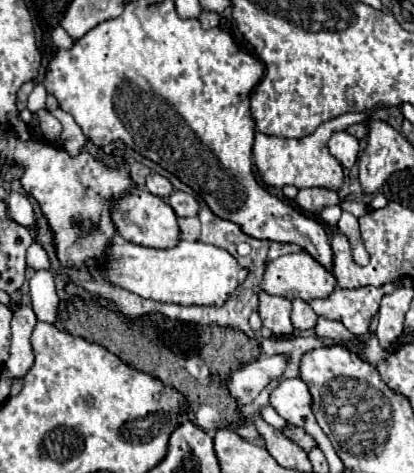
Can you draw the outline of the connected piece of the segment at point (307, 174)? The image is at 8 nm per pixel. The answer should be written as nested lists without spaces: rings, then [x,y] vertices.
[[[345,113],[341,117],[335,117],[321,127],[317,127],[311,135],[301,137],[301,139],[281,139],[281,137],[271,137],[265,133],[255,133],[255,143],[253,143],[253,161],[257,167],[259,177],[271,185],[271,187],[285,187],[285,185],[295,185],[297,189],[307,189],[307,187],[325,187],[339,191],[343,185],[343,167],[341,163],[329,153],[327,141],[333,133],[343,131],[345,127],[353,123],[363,123],[367,119],[367,113]]]

